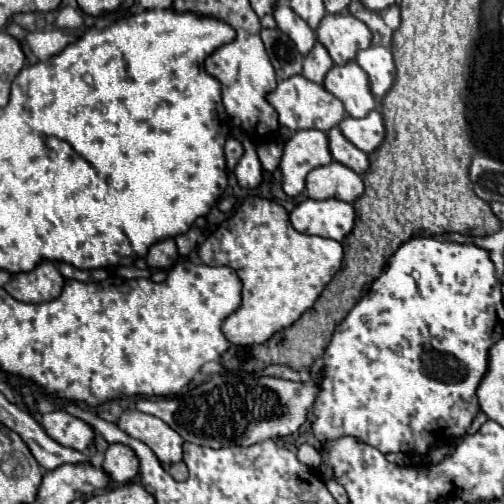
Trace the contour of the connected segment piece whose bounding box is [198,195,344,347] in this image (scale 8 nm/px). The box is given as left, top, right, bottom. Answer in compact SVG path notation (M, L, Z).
M246 197L236 213L224 221L200 247L198 257L206 265L228 265L232 267L242 281L242 303L240 307L224 319L222 333L232 345L254 345L268 341L276 331L290 327L306 309L314 305L326 283L336 275L342 263L342 245L332 239L314 237L306 233L298 233L288 219L288 213L282 205L262 199L262 197Z

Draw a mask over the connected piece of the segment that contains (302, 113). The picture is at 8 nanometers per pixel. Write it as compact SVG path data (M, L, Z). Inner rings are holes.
M292 75L288 79L278 81L278 87L266 95L266 101L276 109L280 125L298 131L298 129L318 129L318 131L328 131L344 119L344 105L328 93L322 85L316 85L302 75Z

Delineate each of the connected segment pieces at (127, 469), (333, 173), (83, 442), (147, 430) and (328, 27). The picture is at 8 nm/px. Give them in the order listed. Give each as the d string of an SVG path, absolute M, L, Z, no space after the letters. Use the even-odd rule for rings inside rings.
M112 443L106 451L106 459L102 463L102 469L110 475L116 483L128 483L138 475L138 457L136 453L122 443Z
M332 161L316 167L306 177L306 193L310 199L340 199L356 201L364 191L364 183L356 171Z
M52 411L42 415L40 425L44 427L44 431L48 431L52 439L56 439L56 443L76 451L84 451L94 439L92 427L66 411Z
M128 409L118 419L118 427L130 437L146 443L162 463L172 465L182 461L184 439L162 419L142 413L138 409Z
M328 13L316 29L318 41L326 47L336 65L344 65L356 57L356 51L370 45L370 29L348 13Z

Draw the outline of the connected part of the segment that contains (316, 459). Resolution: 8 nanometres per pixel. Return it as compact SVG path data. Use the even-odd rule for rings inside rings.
M300 445L298 447L298 461L304 463L304 465L308 465L310 469L318 469L318 465L322 463L322 455L312 445Z

